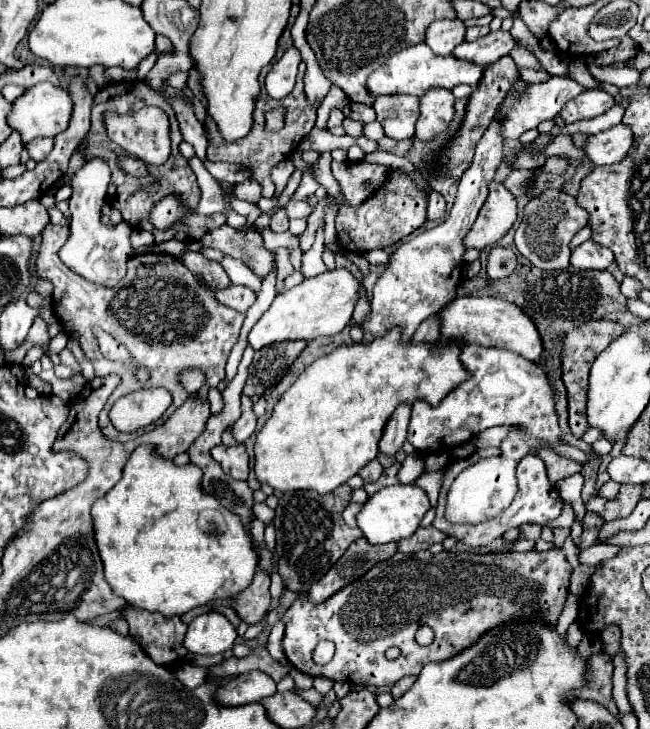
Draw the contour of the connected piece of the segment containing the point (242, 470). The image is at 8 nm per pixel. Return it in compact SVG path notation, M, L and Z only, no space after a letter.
M218 444L212 448L212 458L222 466L226 474L230 474L236 480L246 480L248 478L248 452L244 444L236 446L224 446Z

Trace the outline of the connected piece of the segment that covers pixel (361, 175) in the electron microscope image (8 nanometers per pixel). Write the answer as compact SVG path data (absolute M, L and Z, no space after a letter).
M332 160L331 172L342 188L344 200L350 206L360 206L370 194L374 194L386 182L390 166L368 162L356 162L354 166L350 160Z

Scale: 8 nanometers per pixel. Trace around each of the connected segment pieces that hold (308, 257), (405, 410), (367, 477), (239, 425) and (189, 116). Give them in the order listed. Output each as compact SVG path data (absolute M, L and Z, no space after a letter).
M322 226L316 232L316 238L314 244L312 244L312 248L310 248L308 252L304 252L304 256L302 256L302 268L300 268L300 272L302 272L306 278L312 278L312 276L322 274L322 272L328 270L328 268L324 266L324 262L322 262L322 250L324 250L324 244Z
M400 404L384 426L384 434L380 440L382 454L394 456L402 448L408 432L408 420L410 420L410 404Z
M372 460L372 462L368 462L358 474L360 474L360 478L362 478L364 482L374 482L374 480L378 480L378 476L382 474L382 466L380 466L378 460Z
M242 396L242 416L236 420L236 424L232 424L232 432L234 432L234 438L238 442L246 442L252 432L256 430L256 414L252 410L252 400Z
M170 96L168 98L168 104L174 106L174 112L176 116L180 116L180 130L182 130L182 136L188 144L192 144L196 148L196 156L200 160L206 160L206 146L208 146L208 140L204 136L204 126L202 122L196 118L194 114L194 108L188 100L184 100L182 96Z

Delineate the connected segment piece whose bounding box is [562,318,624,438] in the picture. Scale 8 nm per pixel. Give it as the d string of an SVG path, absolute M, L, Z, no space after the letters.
M590 320L588 324L582 324L580 328L572 328L562 340L562 382L568 390L568 414L570 414L570 428L574 438L582 438L588 430L588 420L584 416L586 398L588 398L588 376L590 366L596 360L596 356L610 346L612 340L616 340L624 332L624 326L616 320Z

